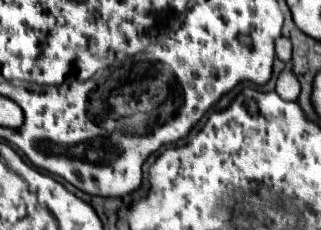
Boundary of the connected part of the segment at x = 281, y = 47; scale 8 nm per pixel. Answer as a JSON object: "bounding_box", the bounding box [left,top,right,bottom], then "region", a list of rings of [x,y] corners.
{"bounding_box":[275,37,292,62],"region":[[[280,37],[275,42],[276,57],[284,62],[288,62],[292,57],[292,44],[289,39]]]}

